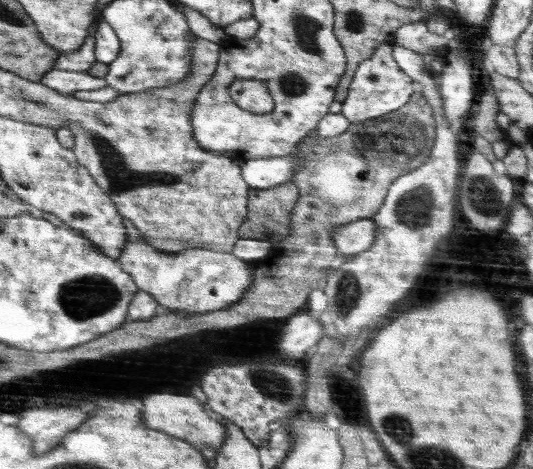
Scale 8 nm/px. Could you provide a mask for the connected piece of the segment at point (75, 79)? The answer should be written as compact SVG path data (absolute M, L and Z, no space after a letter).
M55 68L49 70L40 82L66 96L72 96L77 90L93 91L106 86L104 78L93 77L88 72L63 71Z

